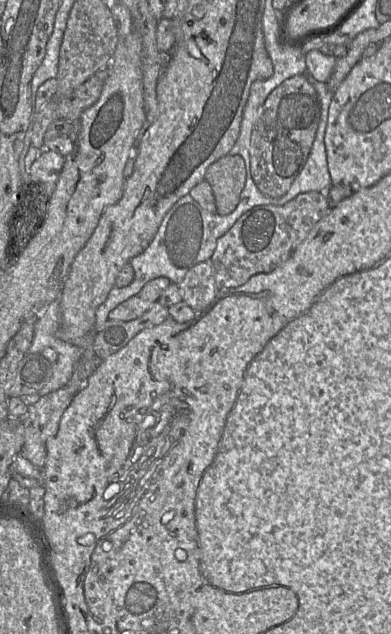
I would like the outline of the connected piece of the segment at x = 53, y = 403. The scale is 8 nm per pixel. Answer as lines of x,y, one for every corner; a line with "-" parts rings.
63,387
28,406
27,414
22,419
24,444
20,454
37,468
43,469
47,456
46,442
56,435
61,417
74,395

